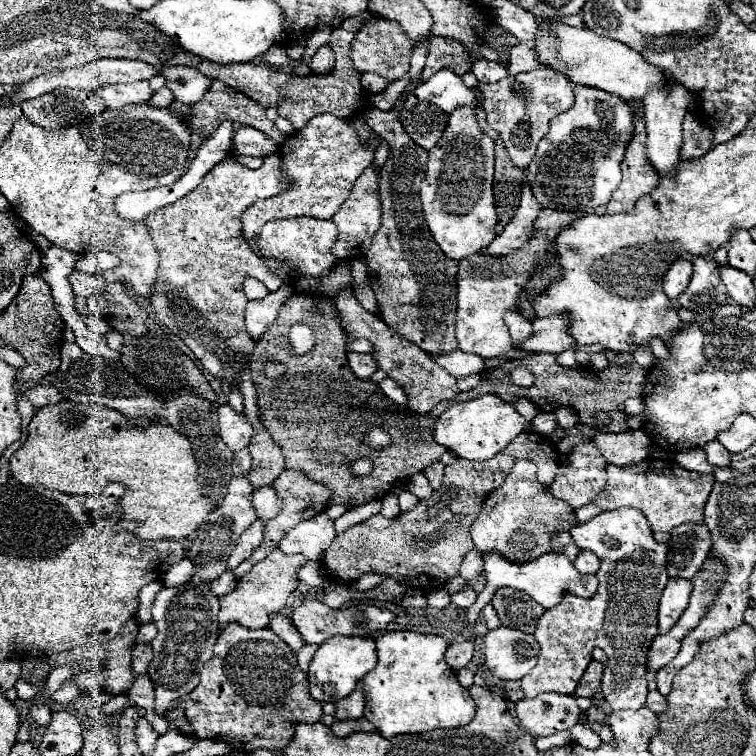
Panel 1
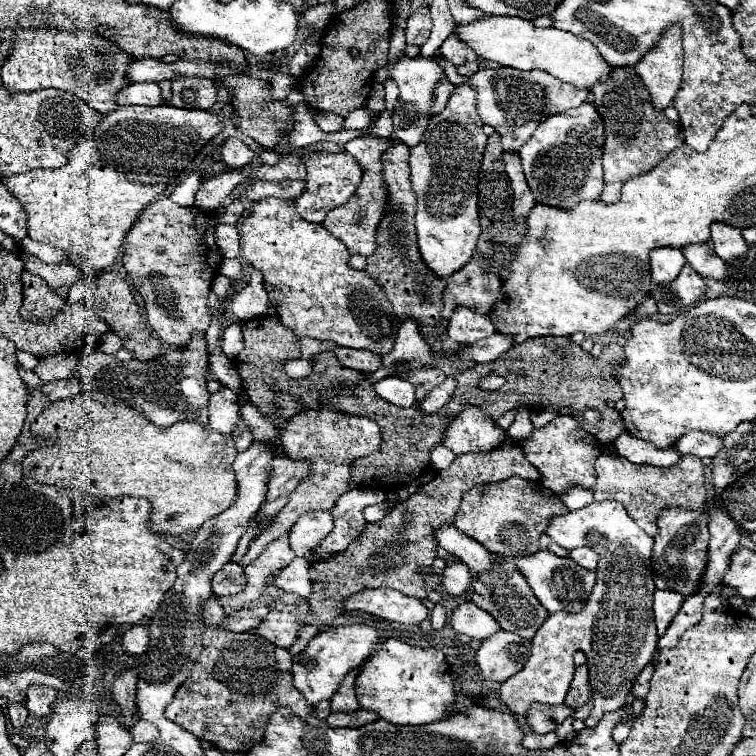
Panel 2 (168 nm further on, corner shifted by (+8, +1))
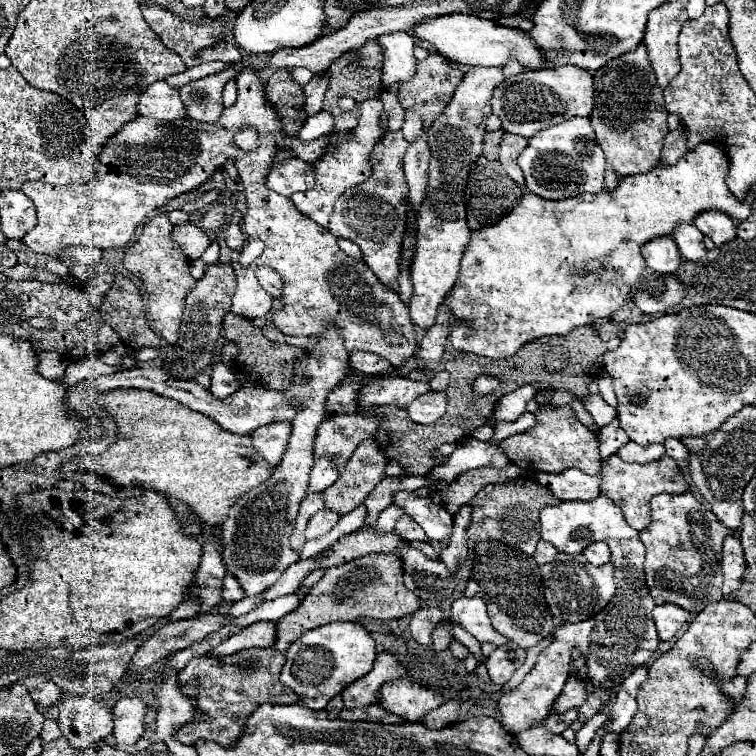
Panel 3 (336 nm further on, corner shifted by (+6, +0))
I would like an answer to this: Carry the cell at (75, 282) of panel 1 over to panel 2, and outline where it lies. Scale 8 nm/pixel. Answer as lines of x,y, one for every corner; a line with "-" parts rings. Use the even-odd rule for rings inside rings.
21,254
21,260
25,264
25,270
41,276
43,280
47,280
49,286
53,288
59,288
59,286
69,286
73,282
77,282
81,279
82,273
80,270
66,262
59,262
59,264
45,264
41,262
39,258
31,256
31,254

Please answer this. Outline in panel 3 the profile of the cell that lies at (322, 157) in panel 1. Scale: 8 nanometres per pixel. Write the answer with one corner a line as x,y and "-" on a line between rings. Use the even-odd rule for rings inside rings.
378,98
367,99
361,103
361,117
357,127
355,127
355,134
344,140
341,147
331,153
325,155
317,165
315,165
315,187
305,191
303,195
293,195
293,203
295,207
307,215
309,219
313,219
315,223
319,223
321,227
327,227
329,215
333,211
335,201
349,189
349,187
357,187
361,183
365,183
371,177
371,149
375,147
375,143
383,137
383,129
381,129
380,117
383,112
383,103

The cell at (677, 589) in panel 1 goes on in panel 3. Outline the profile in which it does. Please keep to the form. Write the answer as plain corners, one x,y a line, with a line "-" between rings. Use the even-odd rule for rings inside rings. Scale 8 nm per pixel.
661,603
661,605
655,605
653,609
653,621
657,625
657,633
661,641
673,639
689,617
691,615
683,607
673,605
673,603

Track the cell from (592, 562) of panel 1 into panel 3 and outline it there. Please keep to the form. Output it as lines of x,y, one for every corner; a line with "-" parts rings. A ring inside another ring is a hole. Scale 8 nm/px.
591,543
585,551
583,551
583,555
587,557
587,561
591,563
591,565
603,565
603,563
607,563
609,561
609,547
605,545
605,543

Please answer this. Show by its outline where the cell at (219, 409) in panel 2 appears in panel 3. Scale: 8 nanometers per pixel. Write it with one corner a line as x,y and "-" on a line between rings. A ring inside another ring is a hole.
215,363
215,365
213,365
209,391
211,391
215,397
225,399
225,397
233,395
239,387
241,387
241,383
239,383
237,375
231,371
229,365
223,365
223,363

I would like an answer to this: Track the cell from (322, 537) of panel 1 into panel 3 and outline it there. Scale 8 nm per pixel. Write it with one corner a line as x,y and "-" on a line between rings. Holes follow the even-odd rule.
325,509
319,511
319,513
315,513
309,519
309,523
307,523
307,531
305,531
307,541
323,537
325,533
329,533
337,525
337,521
339,521
339,515
337,513
331,513
331,511
325,511

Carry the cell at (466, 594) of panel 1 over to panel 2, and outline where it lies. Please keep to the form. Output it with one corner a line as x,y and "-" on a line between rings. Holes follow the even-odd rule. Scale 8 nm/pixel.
457,560
447,562
447,566
445,566
443,574
441,574
447,594
463,596
467,592
467,588
469,588
469,582
471,582
469,576
471,576
471,572
469,572
469,568
465,564
461,564

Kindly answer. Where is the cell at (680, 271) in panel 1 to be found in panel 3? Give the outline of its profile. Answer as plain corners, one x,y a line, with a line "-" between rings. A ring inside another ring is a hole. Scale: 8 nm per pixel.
657,237
655,241
649,241
643,247
643,257
647,265
661,275
671,275
681,265
679,249
671,237

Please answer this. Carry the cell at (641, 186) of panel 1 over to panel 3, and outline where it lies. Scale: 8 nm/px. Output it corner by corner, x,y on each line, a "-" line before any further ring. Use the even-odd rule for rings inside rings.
639,45
635,51
609,61
593,75
595,107
591,123
597,133
597,143
605,153
607,171
605,187
615,191
621,177
647,173
659,165
663,139
667,129
667,109
663,101
663,89
655,81
655,73
647,61
647,51

